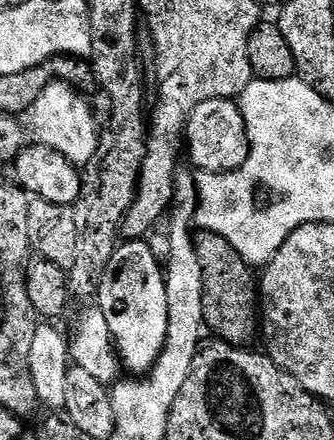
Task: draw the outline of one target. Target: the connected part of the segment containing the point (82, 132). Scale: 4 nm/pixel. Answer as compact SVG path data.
M59 82L49 85L39 101L35 101L35 105L25 111L24 118L32 138L34 135L37 138L34 140L40 146L55 149L55 153L63 153L63 157L67 157L74 165L87 164L91 157L95 157L99 142L99 124L93 116L90 100L71 85Z

